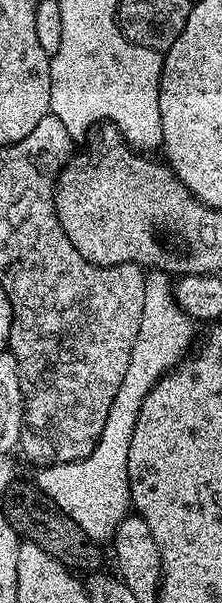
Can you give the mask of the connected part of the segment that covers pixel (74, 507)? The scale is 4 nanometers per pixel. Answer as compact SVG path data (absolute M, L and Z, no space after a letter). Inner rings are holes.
M150 271L144 277L145 297L143 298L143 322L139 322L139 338L135 338L135 350L131 350L131 362L127 365L127 375L122 379L118 393L111 402L110 411L103 424L103 433L95 450L85 459L69 463L44 465L35 476L36 487L49 484L49 476L77 476L77 492L69 488L69 500L65 500L65 488L57 492L53 484L53 496L69 508L71 518L85 534L98 542L112 539L119 522L130 513L130 480L127 478L127 452L131 436L134 434L138 412L150 390L173 368L176 368L194 347L193 327L195 321L177 304L175 284L169 273ZM189 348L189 349L188 349ZM186 351L186 352L185 352Z

